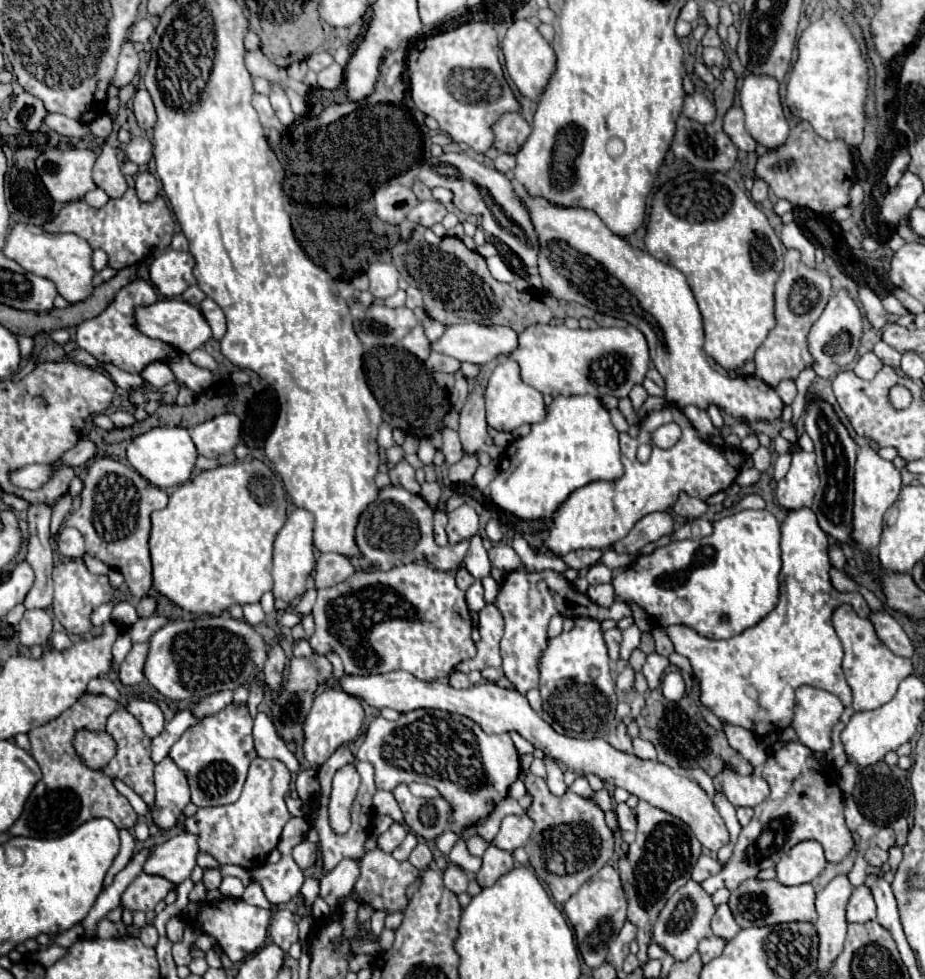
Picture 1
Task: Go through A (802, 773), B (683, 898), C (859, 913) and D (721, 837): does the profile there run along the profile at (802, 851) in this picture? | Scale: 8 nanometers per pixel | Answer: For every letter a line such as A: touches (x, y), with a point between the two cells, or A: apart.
A: touches (800, 842)
B: apart
C: apart
D: apart

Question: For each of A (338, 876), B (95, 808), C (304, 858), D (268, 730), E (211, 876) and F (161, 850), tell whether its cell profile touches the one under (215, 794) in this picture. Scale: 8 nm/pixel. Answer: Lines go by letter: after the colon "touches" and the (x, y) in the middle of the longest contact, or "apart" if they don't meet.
A: apart
B: apart
C: apart
D: touches (253, 738)
E: apart
F: apart

